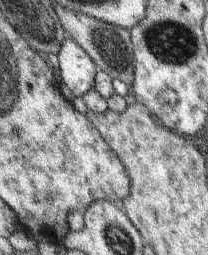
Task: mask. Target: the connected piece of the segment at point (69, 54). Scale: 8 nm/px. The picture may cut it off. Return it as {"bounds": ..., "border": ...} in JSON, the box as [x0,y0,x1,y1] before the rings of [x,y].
{"bounds":[57,37,97,98],"border":[[[65,37],[57,52],[64,86],[72,96],[82,98],[93,88],[97,68],[90,57],[70,38]]]}

